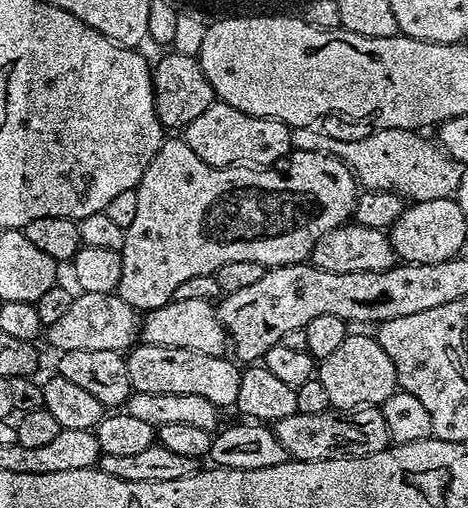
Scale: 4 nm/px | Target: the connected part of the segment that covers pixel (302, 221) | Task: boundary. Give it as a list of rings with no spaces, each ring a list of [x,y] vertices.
[[[163,138],[156,157],[152,157],[148,169],[144,169],[144,177],[138,182],[136,188],[136,218],[132,220],[132,225],[126,227],[126,236],[124,237],[124,245],[121,250],[122,264],[120,265],[120,281],[118,282],[117,295],[125,303],[132,305],[135,311],[145,313],[152,309],[160,309],[160,305],[169,303],[176,287],[184,285],[184,281],[188,281],[188,277],[213,275],[214,272],[220,269],[220,265],[224,265],[228,261],[256,261],[268,269],[271,267],[287,267],[293,263],[305,263],[310,258],[312,245],[316,245],[316,241],[324,233],[328,233],[328,229],[341,227],[343,223],[353,216],[354,202],[358,200],[360,194],[360,184],[355,179],[353,171],[342,160],[335,158],[334,155],[328,155],[324,151],[298,151],[298,159],[294,159],[294,167],[290,167],[290,171],[286,171],[286,175],[278,175],[273,169],[262,169],[262,179],[266,179],[266,183],[270,183],[270,179],[274,179],[274,187],[278,187],[278,192],[275,194],[274,201],[262,203],[262,207],[258,207],[258,211],[254,211],[254,223],[246,223],[246,227],[278,227],[278,231],[226,231],[226,235],[218,235],[218,239],[210,239],[210,235],[202,235],[202,215],[206,215],[206,207],[210,207],[210,203],[214,203],[214,199],[218,199],[218,167],[210,167],[204,161],[200,161],[200,157],[196,157],[196,153],[192,153],[192,149],[188,149],[185,138]]]

